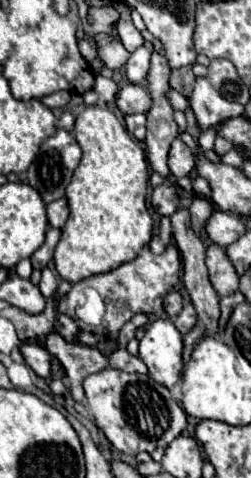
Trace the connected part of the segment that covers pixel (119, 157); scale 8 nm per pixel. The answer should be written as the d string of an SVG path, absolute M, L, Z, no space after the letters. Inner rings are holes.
M85 106L83 112L75 118L75 140L83 150L83 158L73 172L73 180L67 186L69 202L69 220L61 232L61 240L55 248L57 272L63 280L75 284L83 278L89 278L99 272L109 272L123 262L133 260L143 246L149 244L153 235L153 220L145 204L145 194L149 191L149 172L147 160L141 146L127 134L125 126L117 116L101 106Z

